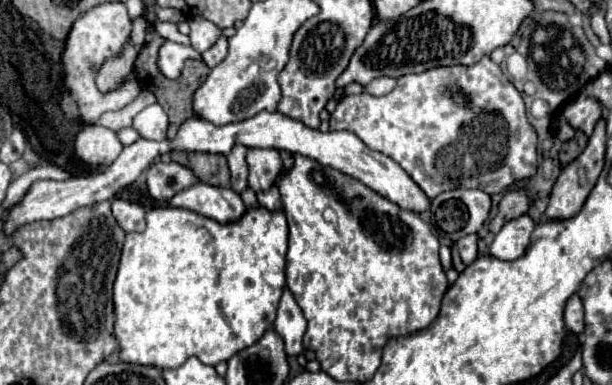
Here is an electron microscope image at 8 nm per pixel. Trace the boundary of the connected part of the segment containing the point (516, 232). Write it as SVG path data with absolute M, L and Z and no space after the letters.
M523 214L511 222L507 222L501 232L491 242L491 256L499 260L517 260L525 248L529 246L529 236L533 232L535 222L529 214Z

